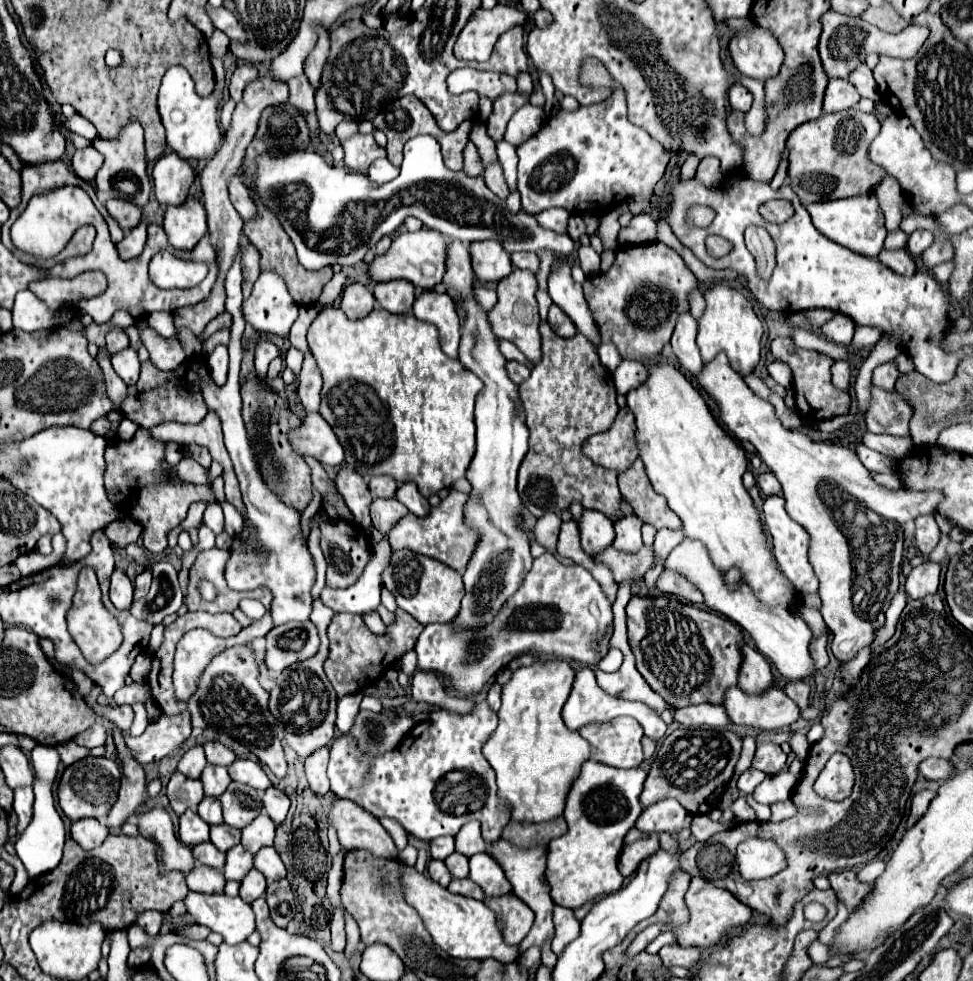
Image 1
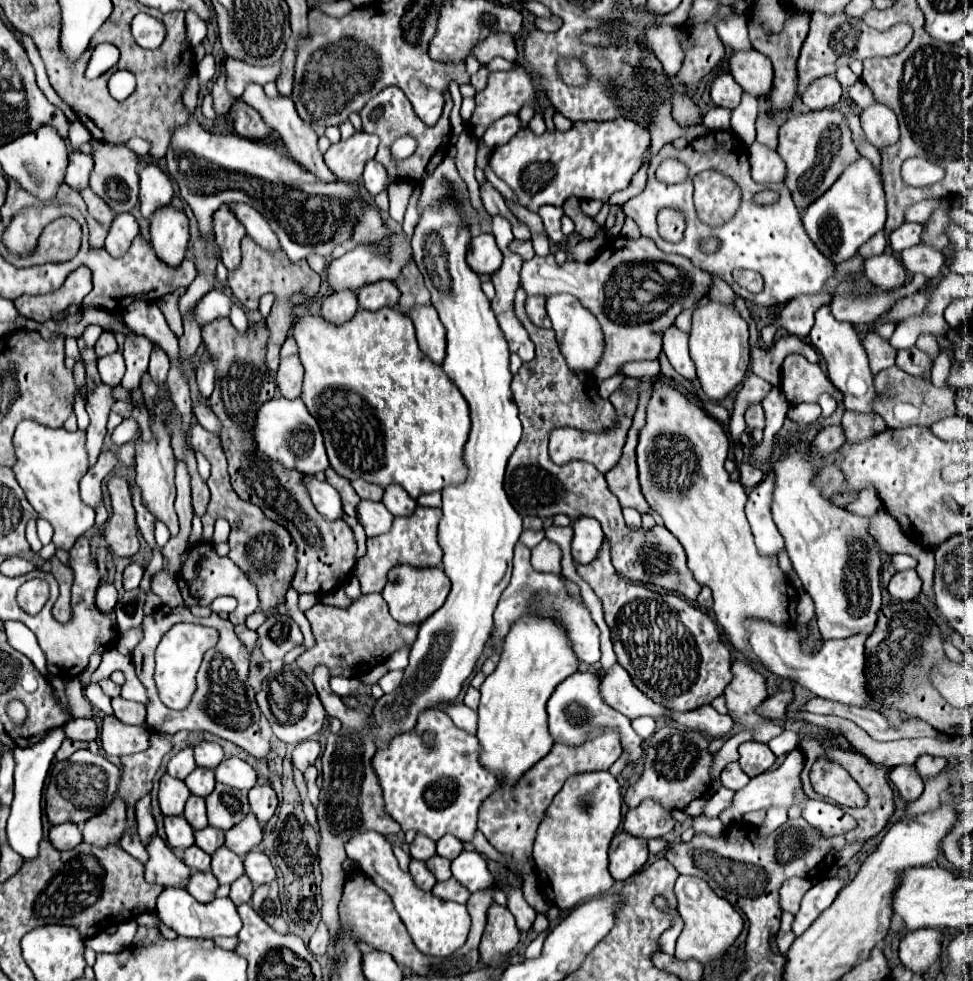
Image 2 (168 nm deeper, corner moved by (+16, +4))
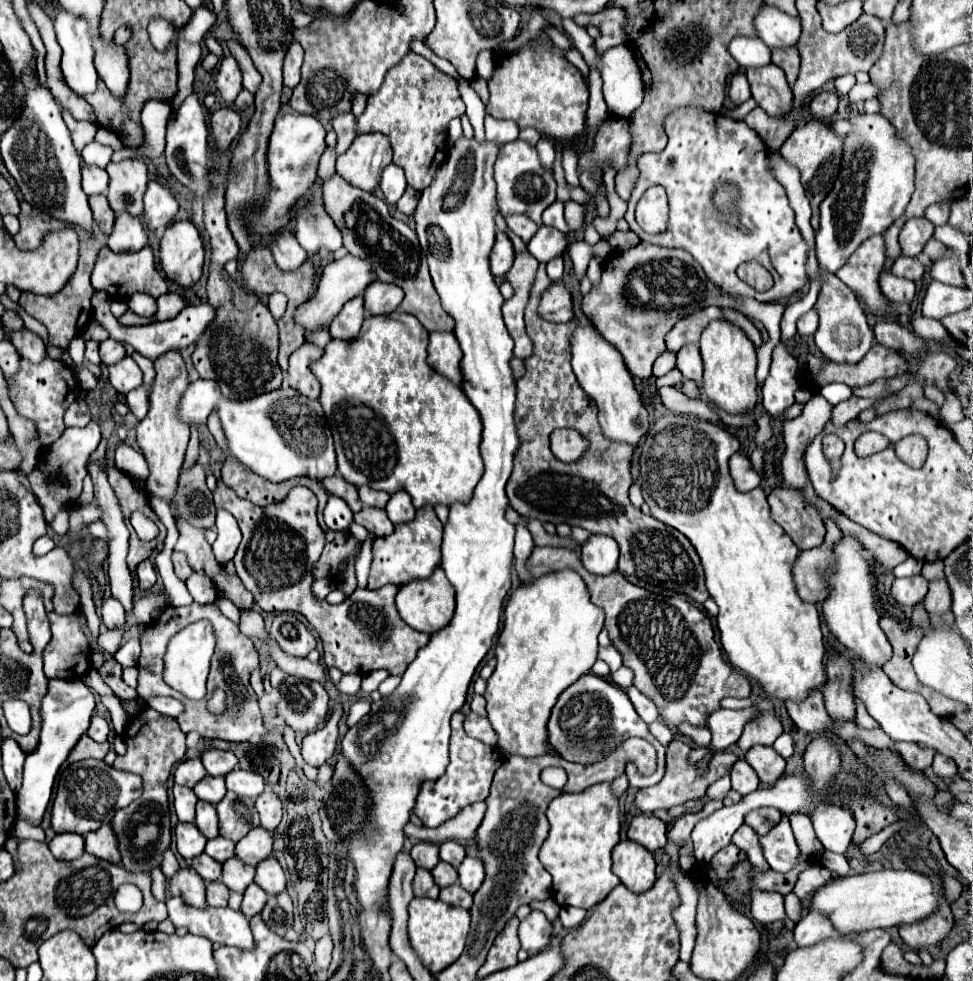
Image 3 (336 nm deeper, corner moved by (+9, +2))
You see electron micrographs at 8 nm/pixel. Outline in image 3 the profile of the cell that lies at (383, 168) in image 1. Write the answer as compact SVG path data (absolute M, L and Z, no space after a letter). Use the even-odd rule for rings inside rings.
M389 165L385 167L383 175L381 175L381 191L385 195L387 203L397 203L401 199L401 195L407 189L407 179L405 179L405 171L399 165Z

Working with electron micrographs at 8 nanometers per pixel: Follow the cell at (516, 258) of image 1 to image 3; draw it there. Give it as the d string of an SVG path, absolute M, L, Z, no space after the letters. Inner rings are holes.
M541 225L527 247L537 261L551 261L555 257L561 257L567 251L567 245L569 237L565 233L557 231L555 227Z

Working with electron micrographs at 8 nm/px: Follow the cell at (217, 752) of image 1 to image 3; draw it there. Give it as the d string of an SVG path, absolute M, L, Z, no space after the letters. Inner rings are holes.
M209 749L201 755L201 761L207 769L209 775L213 777L219 777L219 775L227 775L235 769L237 765L237 759L231 751L219 751L219 749Z

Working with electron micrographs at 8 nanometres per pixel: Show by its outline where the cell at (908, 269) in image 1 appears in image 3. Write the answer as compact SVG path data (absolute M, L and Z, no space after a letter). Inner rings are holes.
M883 271L879 277L879 285L883 295L887 295L889 301L893 303L911 303L915 297L915 285L909 279L903 277L895 277L889 271Z

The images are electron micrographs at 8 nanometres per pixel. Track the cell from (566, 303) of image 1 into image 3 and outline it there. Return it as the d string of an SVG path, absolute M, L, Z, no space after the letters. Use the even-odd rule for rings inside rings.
M579 323L577 329L573 331L571 345L573 345L571 347L573 371L583 391L591 395L597 403L599 425L603 435L611 441L637 445L639 439L649 429L649 413L641 403L641 395L635 389L633 377L629 375L623 357L619 355L619 351L615 351L615 347L611 347L611 343L603 339L603 335L599 335L599 331L595 331L595 327L583 323Z

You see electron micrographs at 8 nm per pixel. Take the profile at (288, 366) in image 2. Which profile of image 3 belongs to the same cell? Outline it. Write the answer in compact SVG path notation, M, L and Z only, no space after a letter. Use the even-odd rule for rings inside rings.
M303 343L289 357L289 383L301 395L309 399L317 399L321 393L321 385L311 371L311 363L323 355L323 349L313 343Z

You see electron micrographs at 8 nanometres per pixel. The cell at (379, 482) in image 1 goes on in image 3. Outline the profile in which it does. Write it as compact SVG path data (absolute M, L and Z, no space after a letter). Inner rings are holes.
M363 485L363 487L359 487L359 499L363 501L363 505L369 505L369 507L385 507L389 501L389 493L375 491L375 489Z

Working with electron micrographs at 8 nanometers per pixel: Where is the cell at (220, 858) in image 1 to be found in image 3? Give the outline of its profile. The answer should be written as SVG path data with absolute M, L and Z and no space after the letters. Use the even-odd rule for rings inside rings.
M199 855L199 857L195 857L195 859L191 861L191 867L193 867L207 883L221 879L221 863L215 861L215 859L211 859L209 855Z

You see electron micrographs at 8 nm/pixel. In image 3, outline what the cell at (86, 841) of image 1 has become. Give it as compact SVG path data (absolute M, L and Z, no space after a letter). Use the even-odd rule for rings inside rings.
M59 833L49 841L49 851L53 853L55 859L61 861L75 861L83 855L85 841L81 835L75 833Z

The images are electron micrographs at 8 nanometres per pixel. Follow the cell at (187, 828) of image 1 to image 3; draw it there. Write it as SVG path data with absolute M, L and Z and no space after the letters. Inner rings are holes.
M177 823L175 827L177 851L183 859L193 859L203 853L207 839L199 835L199 829L193 823Z

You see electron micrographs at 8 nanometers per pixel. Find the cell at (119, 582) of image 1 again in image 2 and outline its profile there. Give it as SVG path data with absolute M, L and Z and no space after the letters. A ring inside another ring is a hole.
M104 583L96 591L96 607L102 613L110 613L114 609L114 605L116 605L116 599L118 599L118 595L116 595L116 589L114 589L112 583Z

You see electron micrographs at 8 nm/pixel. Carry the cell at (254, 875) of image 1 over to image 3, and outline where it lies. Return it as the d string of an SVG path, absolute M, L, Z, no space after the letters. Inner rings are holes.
M251 883L251 885L247 887L247 891L245 891L245 895L243 895L241 913L243 913L247 919L251 919L253 915L257 915L257 913L263 911L265 903L267 903L267 893L265 893L259 885Z

